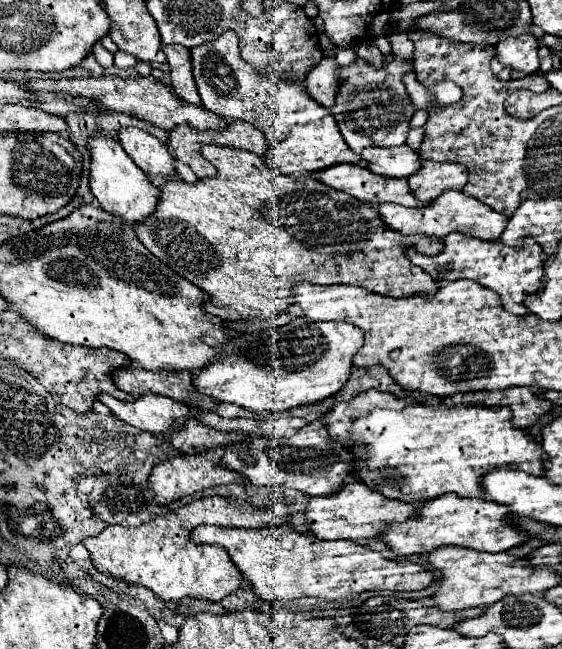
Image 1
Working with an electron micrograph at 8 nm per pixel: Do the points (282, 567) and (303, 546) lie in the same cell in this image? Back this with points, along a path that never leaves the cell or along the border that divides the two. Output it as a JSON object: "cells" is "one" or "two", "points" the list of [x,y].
{"cells":"one","points":[[295,562]]}

